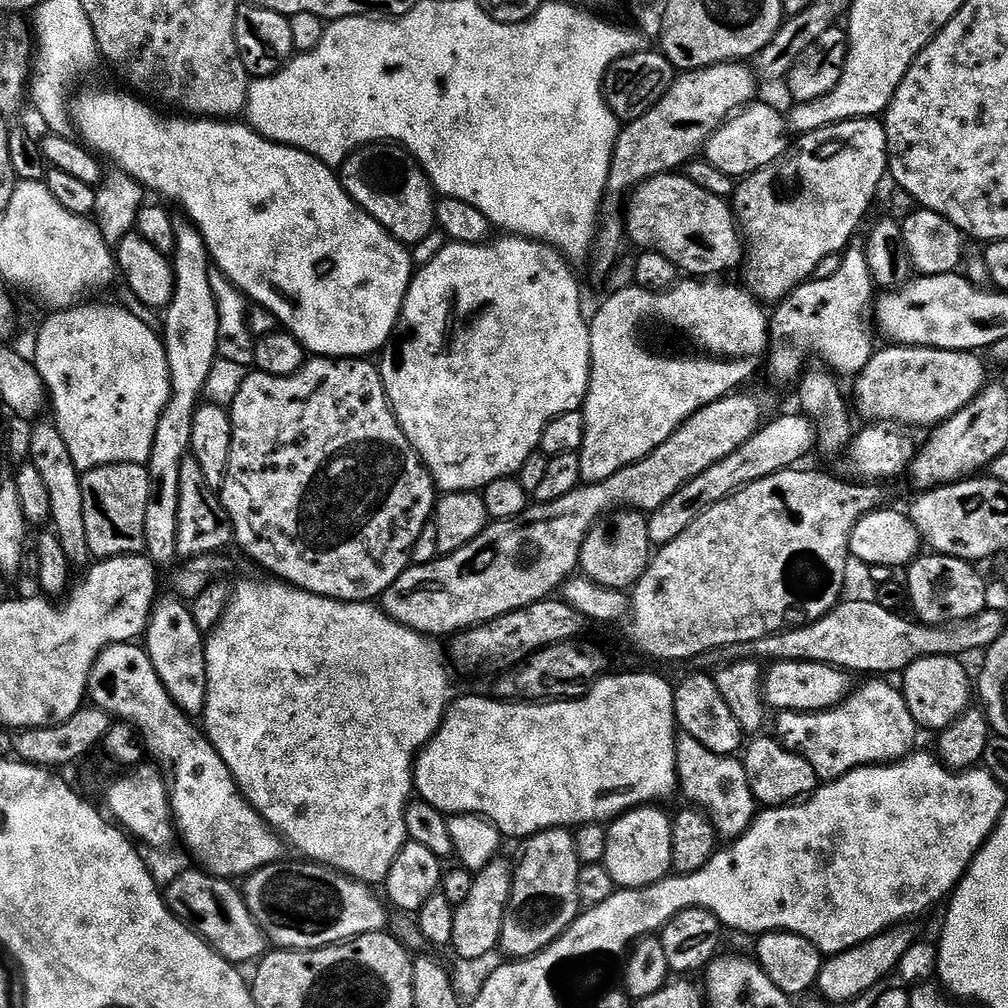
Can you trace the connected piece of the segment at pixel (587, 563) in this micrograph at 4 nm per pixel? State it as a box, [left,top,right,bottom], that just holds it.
[579,506,654,591]

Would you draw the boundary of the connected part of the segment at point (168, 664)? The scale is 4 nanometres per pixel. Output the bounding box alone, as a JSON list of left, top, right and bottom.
[146,602,205,714]

